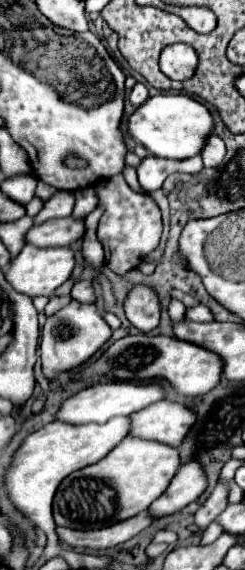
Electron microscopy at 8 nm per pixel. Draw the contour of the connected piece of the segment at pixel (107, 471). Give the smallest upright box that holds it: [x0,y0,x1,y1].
[54,436,178,530]

